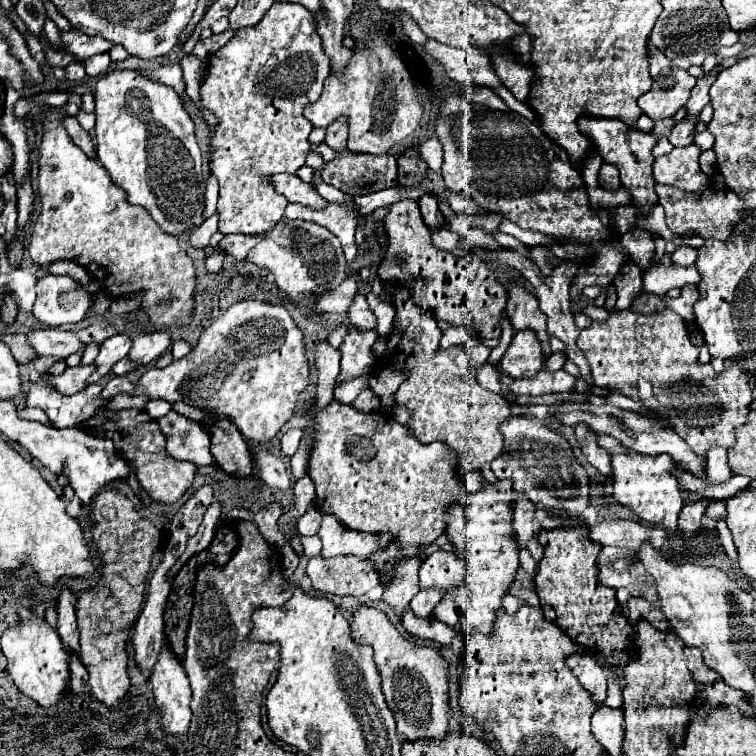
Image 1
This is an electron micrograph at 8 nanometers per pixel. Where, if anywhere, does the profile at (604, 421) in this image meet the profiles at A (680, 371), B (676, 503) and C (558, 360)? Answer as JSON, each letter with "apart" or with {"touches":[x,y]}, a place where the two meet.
{"A":{"touches":[686,442]},"B":{"touches":[651,455]},"C":"apart"}

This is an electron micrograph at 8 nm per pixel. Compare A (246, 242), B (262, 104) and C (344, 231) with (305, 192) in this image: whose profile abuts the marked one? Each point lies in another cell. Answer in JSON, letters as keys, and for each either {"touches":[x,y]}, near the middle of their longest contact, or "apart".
{"A":"apart","B":{"touches":[276,189]},"C":{"touches":[309,207]}}

